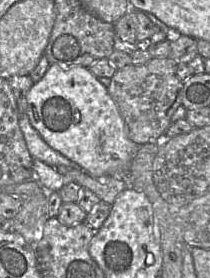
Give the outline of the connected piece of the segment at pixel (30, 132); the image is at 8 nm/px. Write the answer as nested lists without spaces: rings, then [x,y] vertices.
[[[18,111],[18,117],[19,126],[24,135],[26,146],[33,159],[39,159],[51,167],[55,165],[80,167],[61,153],[52,149],[46,143],[38,131],[31,125],[26,113]]]

